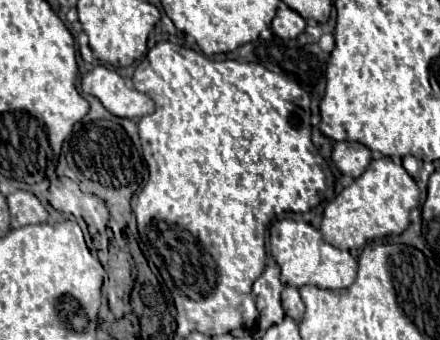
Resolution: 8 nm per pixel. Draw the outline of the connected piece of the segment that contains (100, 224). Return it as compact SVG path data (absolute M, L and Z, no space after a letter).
M59 177L57 181L51 183L49 190L51 194L50 205L58 211L70 213L74 216L82 216L88 226L88 231L92 237L95 248L97 251L106 251L107 256L109 246L109 238L107 236L109 211L105 202L100 198L95 198L95 195L88 196L85 192L81 191L76 182L67 177L65 177L65 203L63 203L63 177Z

